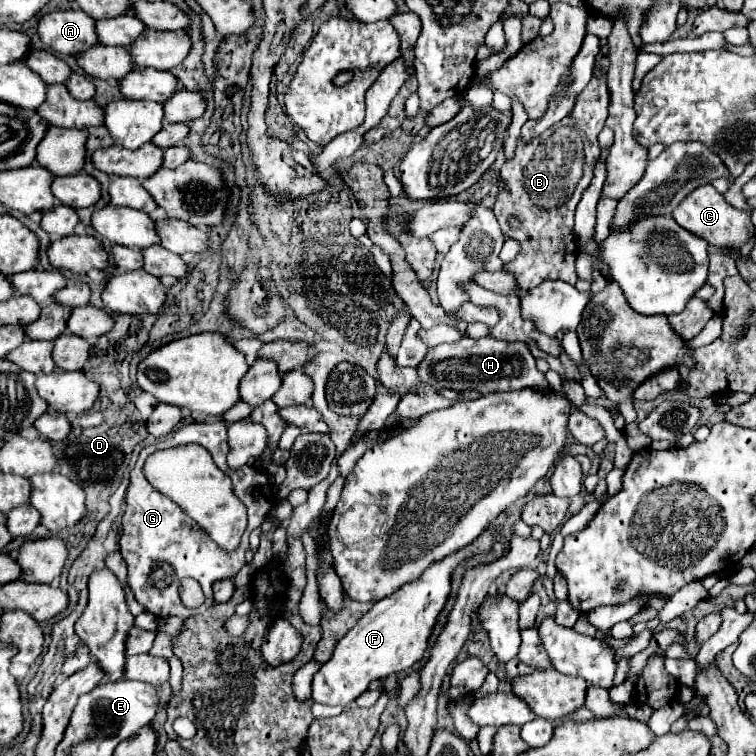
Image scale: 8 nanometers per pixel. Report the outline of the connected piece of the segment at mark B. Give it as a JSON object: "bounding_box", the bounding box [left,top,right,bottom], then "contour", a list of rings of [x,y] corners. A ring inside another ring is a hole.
{"bounding_box":[493,57,611,289],"contour":[[[607,57],[595,63],[603,69],[603,75],[593,75],[589,85],[579,93],[573,113],[553,129],[547,129],[531,145],[517,145],[515,157],[501,167],[501,179],[507,183],[509,191],[499,191],[501,195],[493,211],[503,233],[521,243],[521,253],[515,261],[507,263],[505,271],[511,271],[523,289],[541,285],[545,279],[561,279],[571,285],[577,281],[575,259],[565,257],[575,251],[573,215],[581,193],[593,179],[593,169],[599,159],[597,135],[605,125],[611,101],[607,89]],[[509,217],[517,217],[521,225],[513,229]]]}

